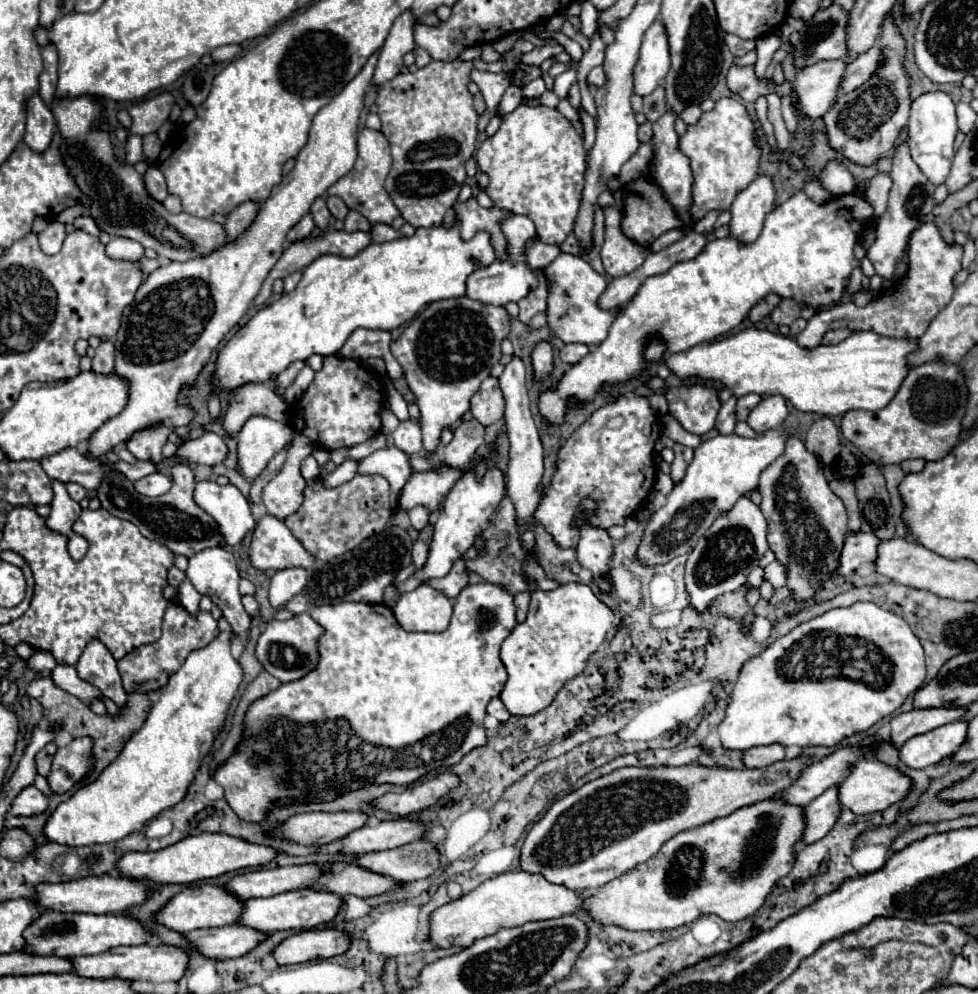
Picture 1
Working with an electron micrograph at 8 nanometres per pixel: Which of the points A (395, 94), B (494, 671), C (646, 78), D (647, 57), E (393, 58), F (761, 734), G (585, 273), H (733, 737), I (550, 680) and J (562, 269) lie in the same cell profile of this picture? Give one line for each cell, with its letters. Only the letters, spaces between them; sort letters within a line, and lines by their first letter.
A
B
C D
E
F H
G J
I

